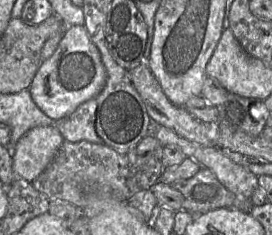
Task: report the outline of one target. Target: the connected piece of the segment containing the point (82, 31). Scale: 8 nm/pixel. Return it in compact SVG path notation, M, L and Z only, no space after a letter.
M73 25L63 34L53 55L42 61L28 90L36 105L54 122L98 95L106 82L100 52L84 25Z

